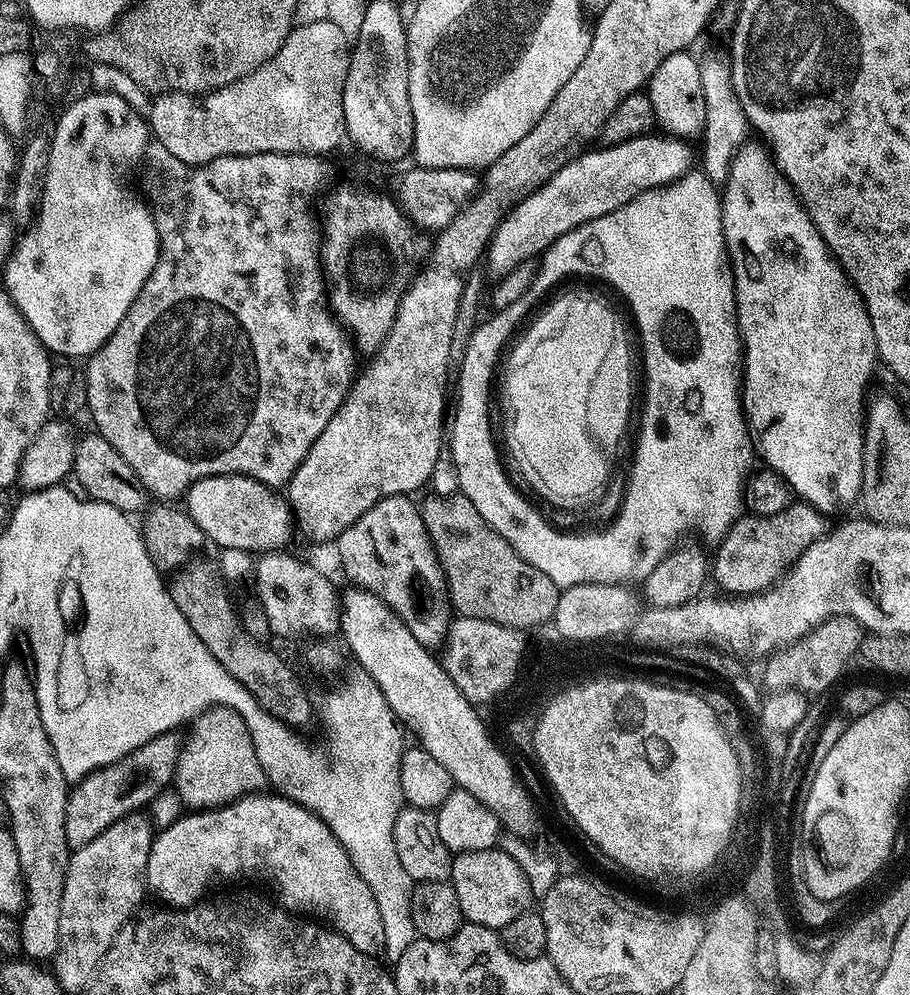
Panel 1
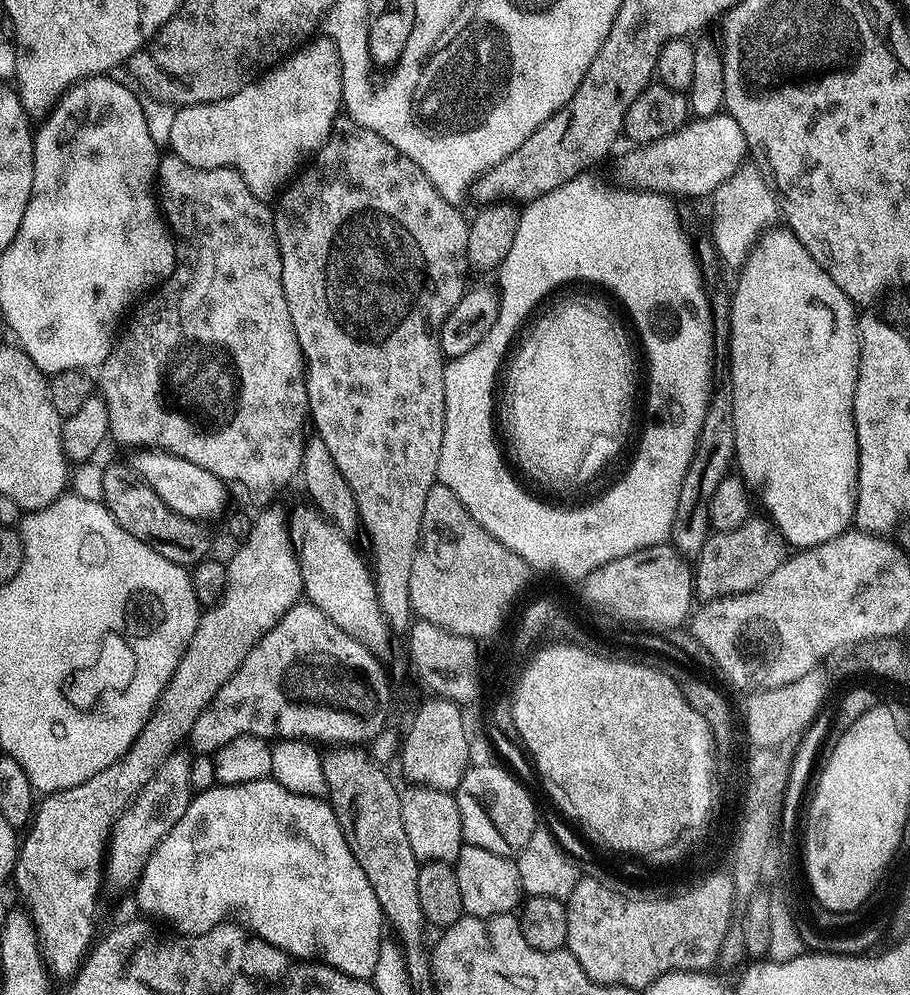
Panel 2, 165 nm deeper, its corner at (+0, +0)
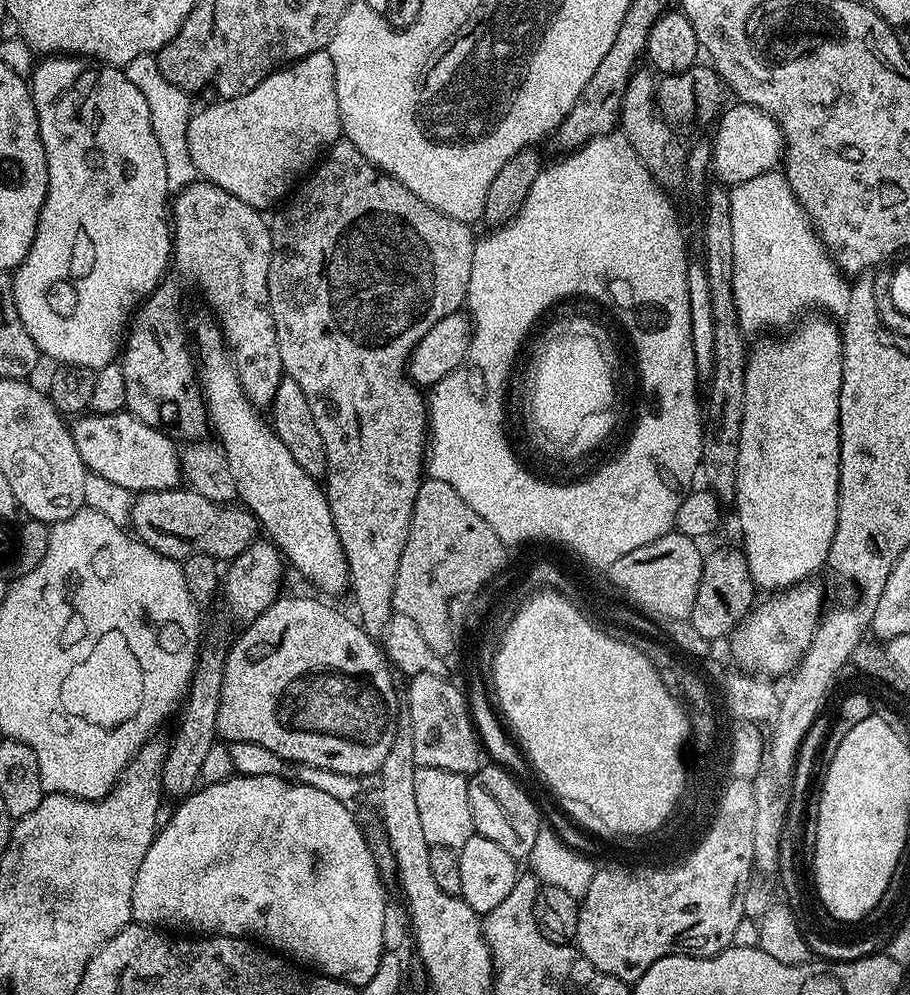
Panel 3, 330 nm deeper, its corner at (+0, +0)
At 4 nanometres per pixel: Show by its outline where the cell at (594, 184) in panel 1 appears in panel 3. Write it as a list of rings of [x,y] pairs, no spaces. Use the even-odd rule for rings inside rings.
[[[733,103],[718,117],[716,140],[711,141],[711,167],[717,172],[719,183],[735,186],[773,171],[784,155],[784,135],[775,120],[749,104]]]

